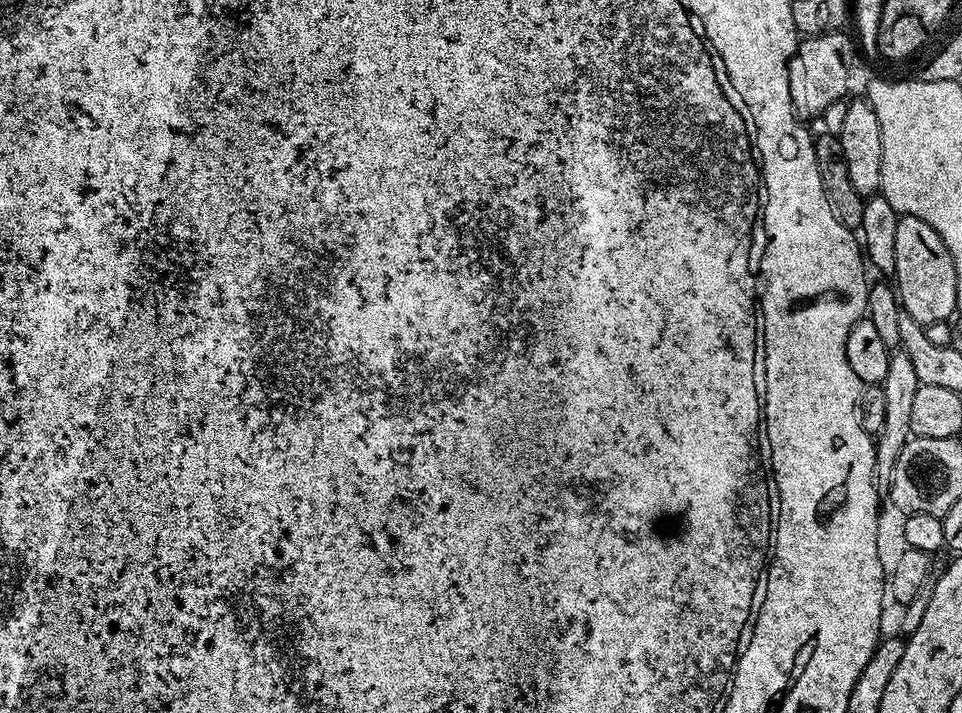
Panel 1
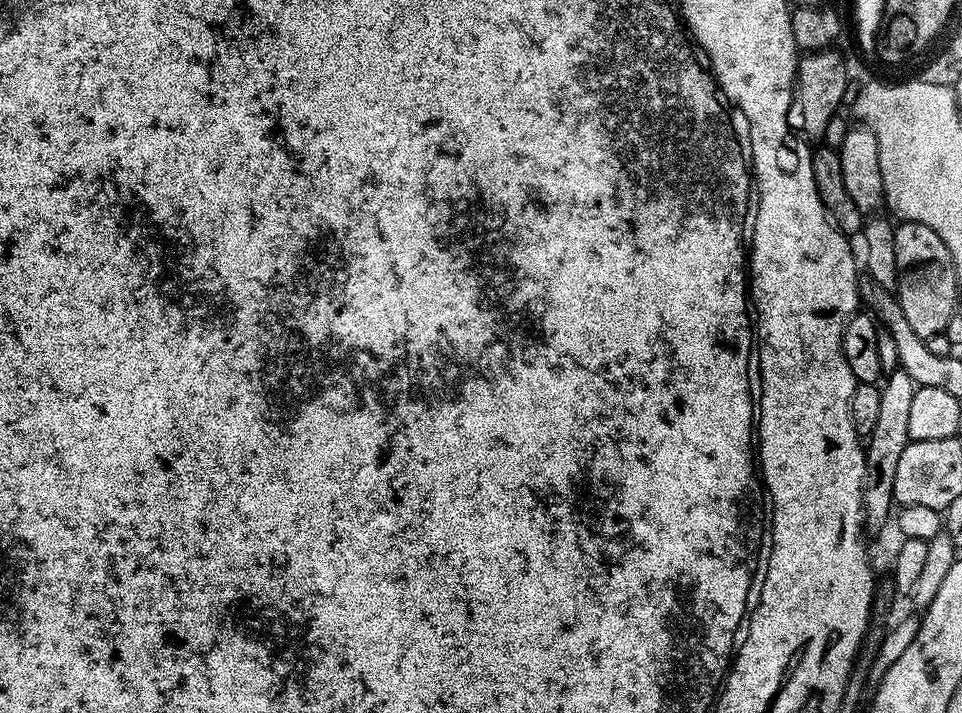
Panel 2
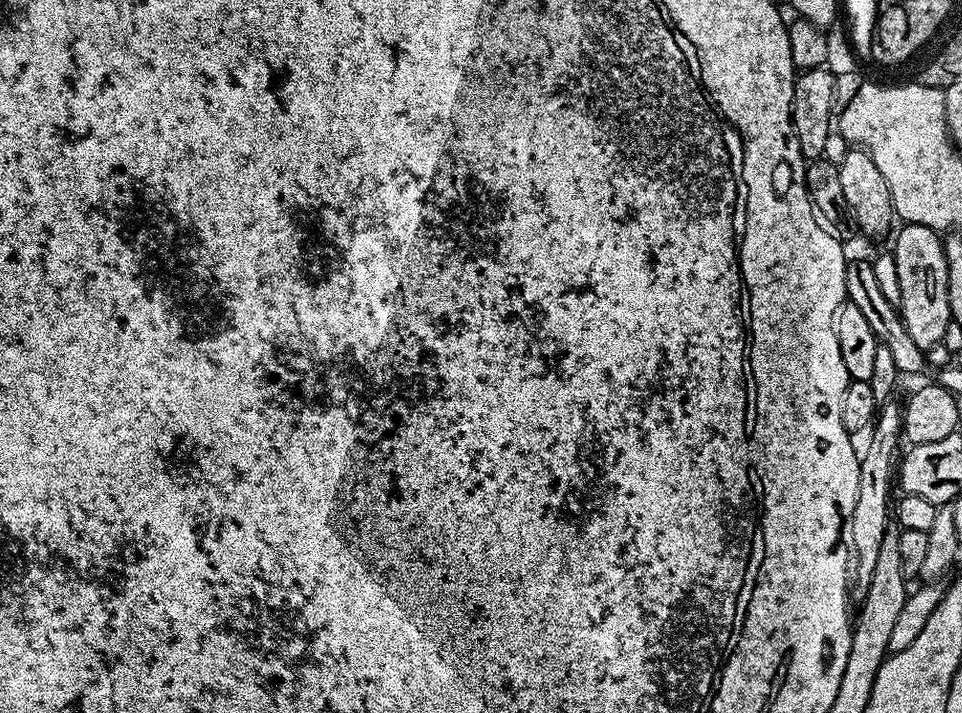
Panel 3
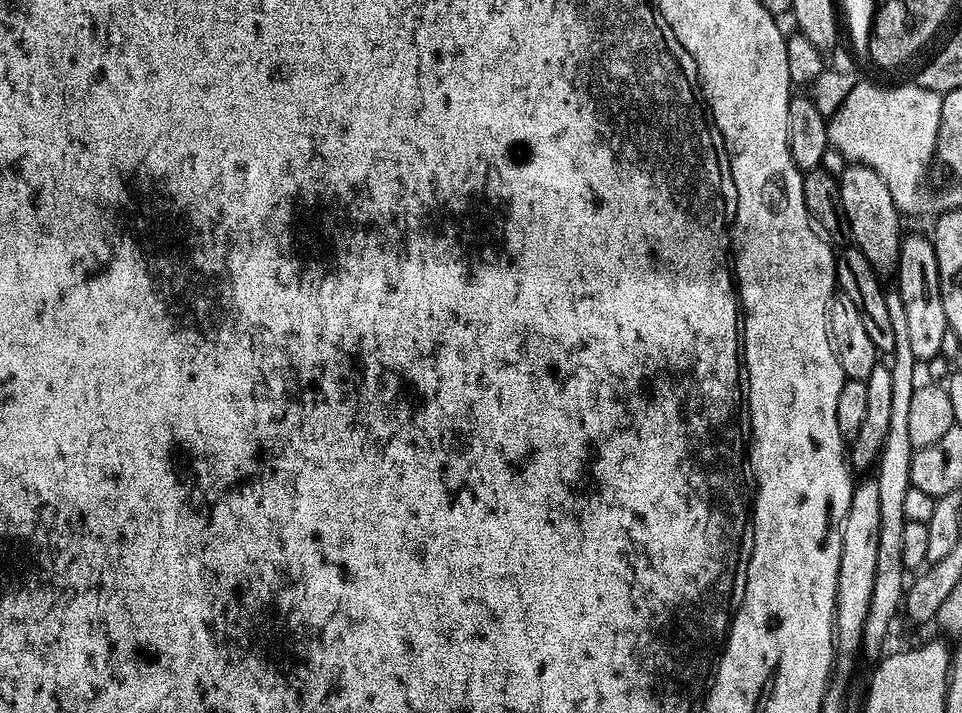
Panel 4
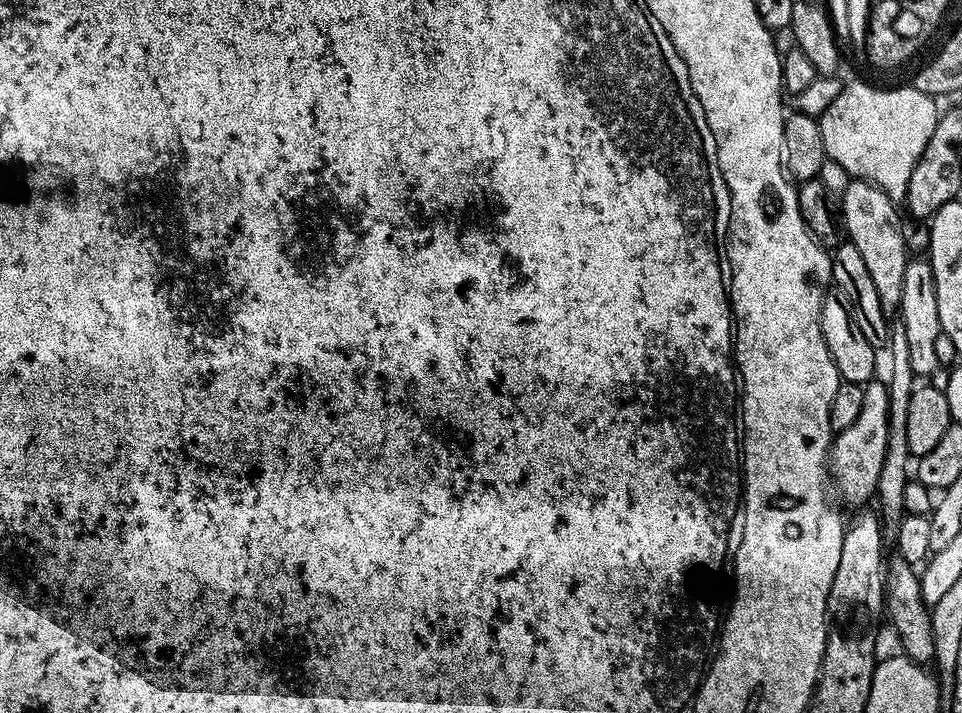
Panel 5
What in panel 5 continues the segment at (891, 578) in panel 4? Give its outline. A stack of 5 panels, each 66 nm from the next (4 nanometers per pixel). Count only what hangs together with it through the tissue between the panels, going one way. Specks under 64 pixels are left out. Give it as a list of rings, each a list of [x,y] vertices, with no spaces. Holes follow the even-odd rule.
[[[896,318],[890,324],[890,353],[892,352],[892,377],[887,377],[890,414],[888,415],[888,445],[886,458],[882,462],[882,474],[878,478],[875,499],[880,500],[878,515],[885,529],[895,529],[904,519],[902,497],[910,479],[910,453],[906,442],[906,410],[910,410],[910,398],[914,387],[914,377],[910,366],[910,346],[906,346],[906,326],[903,320]]]

